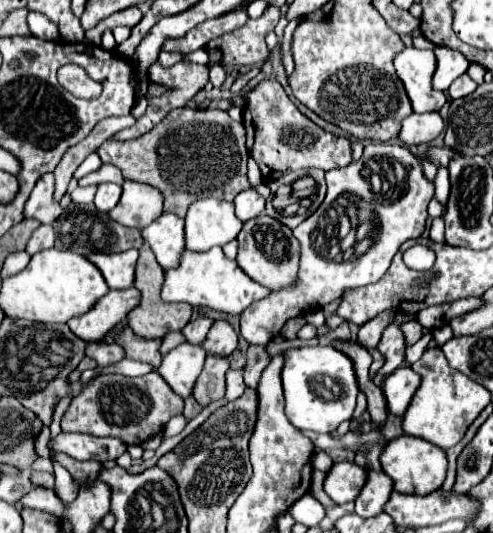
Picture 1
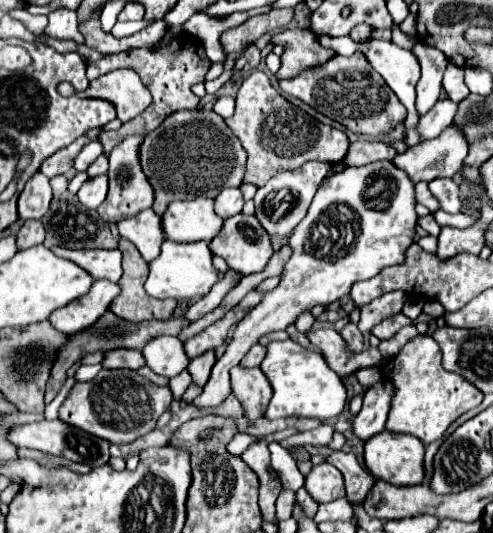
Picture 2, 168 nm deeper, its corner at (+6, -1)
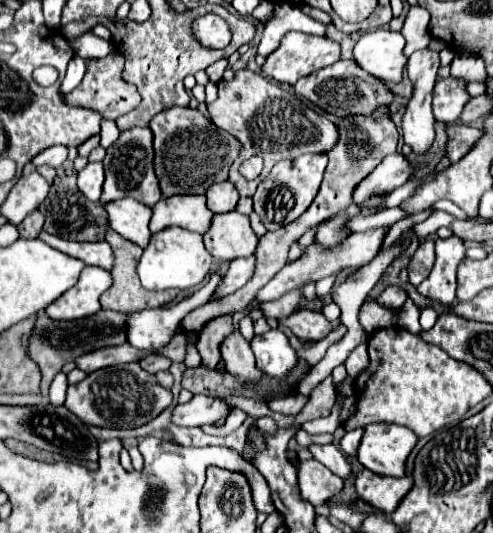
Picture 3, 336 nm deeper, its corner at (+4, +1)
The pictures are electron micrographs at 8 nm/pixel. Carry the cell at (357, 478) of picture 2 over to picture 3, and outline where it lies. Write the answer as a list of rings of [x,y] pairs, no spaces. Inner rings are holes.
[[[324,444],[324,446],[310,446],[310,452],[314,454],[314,458],[318,462],[324,462],[324,466],[328,466],[336,476],[340,476],[342,480],[350,478],[352,474],[352,464],[348,460],[348,456],[338,450],[334,444]]]

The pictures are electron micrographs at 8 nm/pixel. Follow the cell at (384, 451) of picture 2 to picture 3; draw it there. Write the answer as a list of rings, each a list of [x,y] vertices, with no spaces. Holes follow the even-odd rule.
[[[368,424],[358,448],[358,460],[364,468],[380,474],[402,478],[406,460],[414,450],[418,436],[398,424]]]

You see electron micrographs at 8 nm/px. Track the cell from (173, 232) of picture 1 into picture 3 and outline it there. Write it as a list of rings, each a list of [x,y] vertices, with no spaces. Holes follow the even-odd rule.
[[[124,198],[124,200],[114,200],[104,208],[108,212],[108,222],[112,230],[126,236],[140,248],[146,248],[150,244],[152,238],[152,232],[148,228],[152,218],[150,206],[144,206],[134,198]]]

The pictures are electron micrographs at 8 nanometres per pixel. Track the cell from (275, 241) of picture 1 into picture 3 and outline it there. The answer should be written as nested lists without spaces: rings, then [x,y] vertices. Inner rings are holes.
[[[234,210],[212,218],[212,226],[204,236],[204,244],[218,262],[230,262],[234,258],[254,256],[258,248],[258,236],[250,226],[248,216]]]

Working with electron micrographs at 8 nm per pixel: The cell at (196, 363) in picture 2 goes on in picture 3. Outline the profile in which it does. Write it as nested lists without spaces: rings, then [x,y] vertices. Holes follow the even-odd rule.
[[[232,316],[226,318],[216,318],[214,322],[208,322],[202,332],[198,334],[198,354],[202,358],[202,366],[204,368],[216,368],[216,364],[222,360],[220,354],[220,346],[226,340],[226,336],[230,336],[230,330],[234,330],[232,326]]]

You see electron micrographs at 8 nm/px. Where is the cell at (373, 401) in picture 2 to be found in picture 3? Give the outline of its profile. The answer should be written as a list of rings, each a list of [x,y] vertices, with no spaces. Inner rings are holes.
[[[364,428],[348,430],[348,432],[346,432],[346,436],[344,436],[344,438],[342,438],[342,442],[340,442],[342,452],[344,452],[344,454],[348,454],[348,456],[356,454],[356,450],[358,450],[358,446],[360,446],[360,440],[362,440],[362,434],[364,434]]]

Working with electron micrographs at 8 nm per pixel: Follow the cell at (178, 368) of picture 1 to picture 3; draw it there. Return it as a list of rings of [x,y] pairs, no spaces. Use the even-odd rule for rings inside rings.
[[[214,270],[210,274],[208,284],[204,288],[200,288],[198,292],[194,292],[190,298],[184,298],[182,302],[178,302],[174,306],[152,308],[152,310],[142,310],[142,312],[130,314],[128,342],[140,350],[166,348],[172,342],[174,332],[176,332],[180,320],[186,316],[186,312],[206,304],[210,300],[212,292],[216,290],[218,282],[220,282],[220,274]]]

